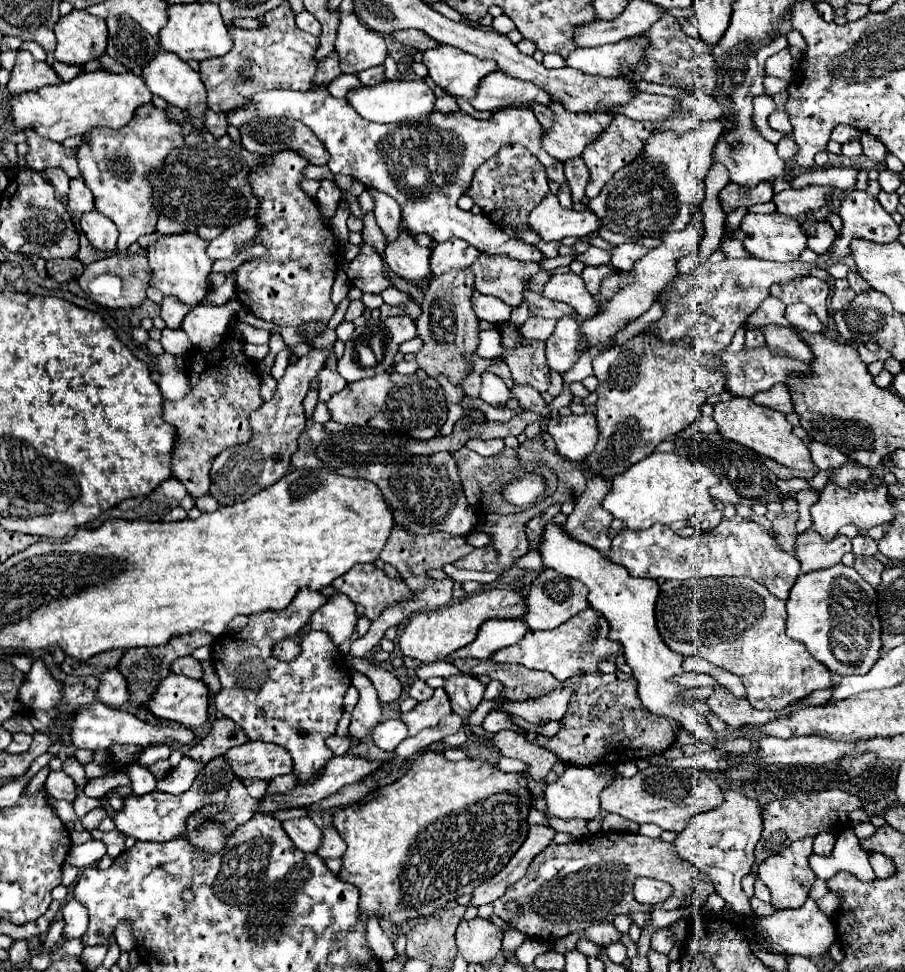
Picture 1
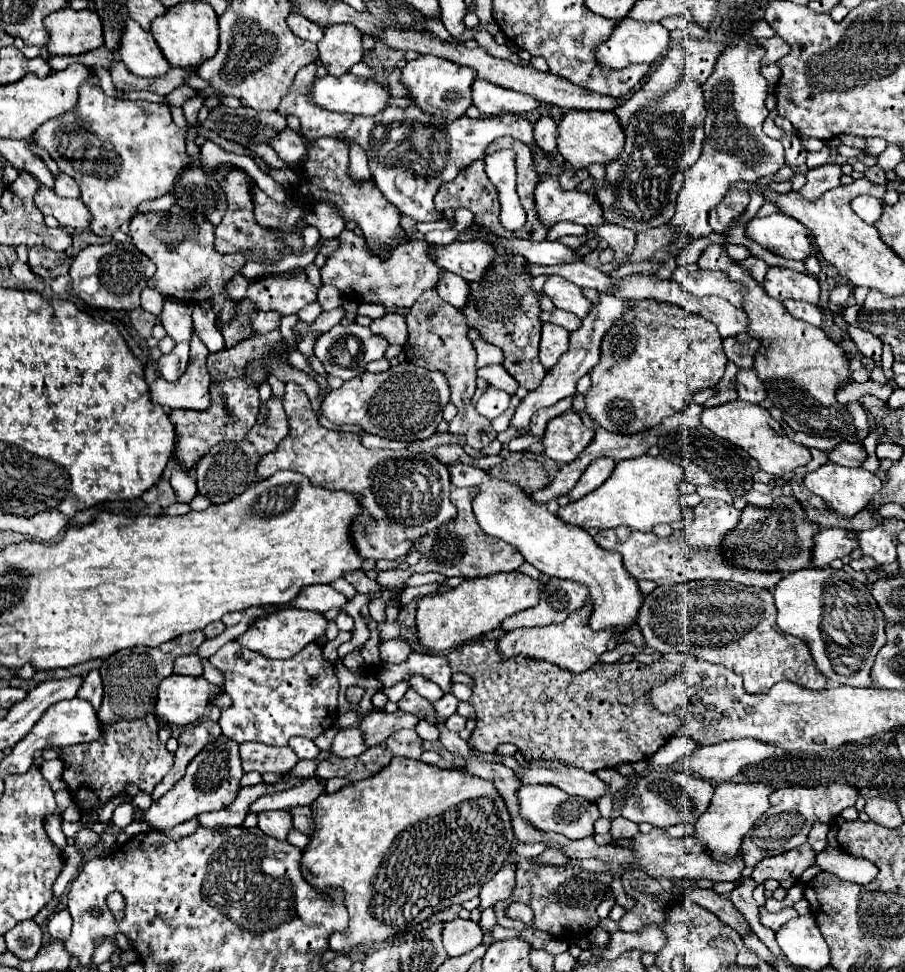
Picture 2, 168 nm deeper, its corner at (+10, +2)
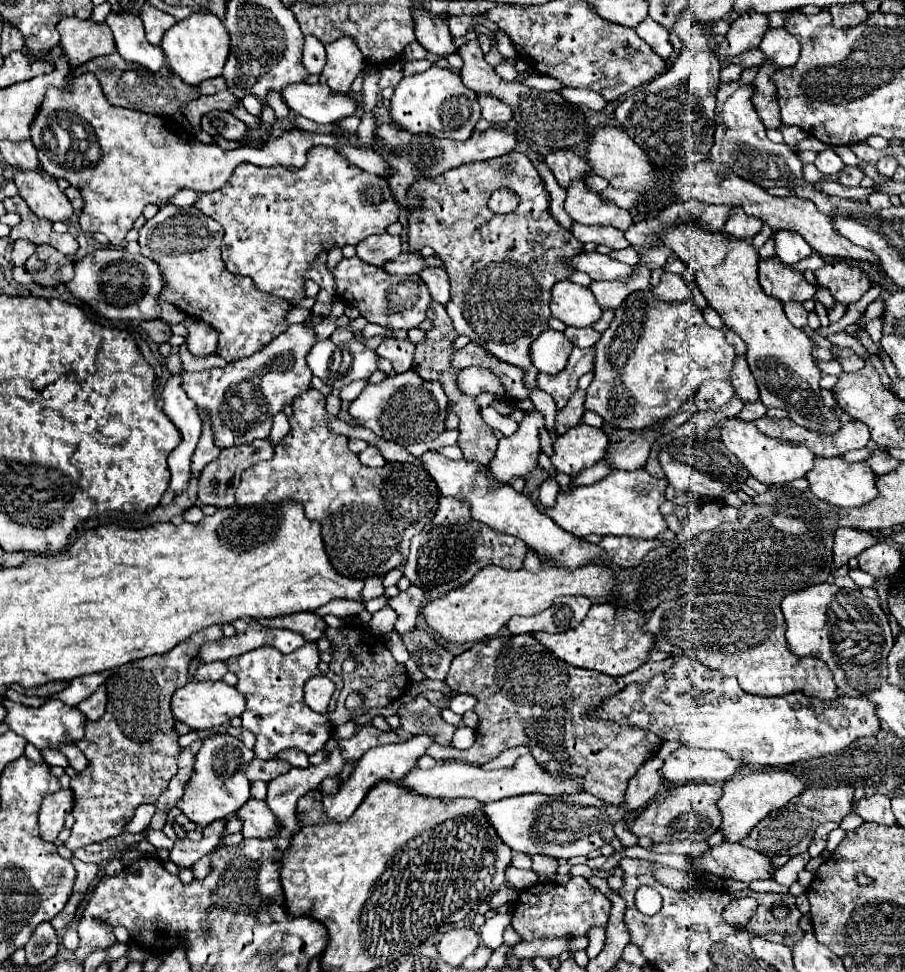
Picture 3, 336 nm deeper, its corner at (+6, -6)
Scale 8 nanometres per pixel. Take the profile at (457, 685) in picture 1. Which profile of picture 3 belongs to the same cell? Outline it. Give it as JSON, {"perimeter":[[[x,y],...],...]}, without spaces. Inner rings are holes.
{"perimeter":[[[413,630],[409,636],[403,636],[403,642],[417,662],[419,670],[429,680],[445,680],[449,674],[449,666],[453,660],[453,654],[443,650],[427,632]]]}

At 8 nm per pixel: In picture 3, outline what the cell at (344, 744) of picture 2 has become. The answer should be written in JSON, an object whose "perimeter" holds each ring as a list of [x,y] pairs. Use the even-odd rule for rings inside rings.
{"perimeter":[[[337,746],[321,764],[309,766],[309,768],[291,768],[287,774],[275,778],[269,782],[269,792],[267,792],[267,806],[273,810],[277,818],[285,824],[285,830],[289,836],[299,832],[299,822],[295,816],[295,802],[303,794],[317,790],[317,786],[325,778],[335,778],[341,768],[343,768],[343,748]]]}

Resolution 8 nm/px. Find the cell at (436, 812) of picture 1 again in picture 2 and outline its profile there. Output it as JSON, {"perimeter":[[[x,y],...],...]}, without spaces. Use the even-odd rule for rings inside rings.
{"perimeter":[[[393,758],[371,778],[319,796],[311,810],[315,828],[303,852],[301,870],[315,890],[339,888],[345,892],[343,904],[349,912],[349,926],[329,938],[329,950],[337,954],[349,954],[363,944],[409,932],[431,914],[479,896],[483,884],[505,864],[515,840],[511,816],[493,782],[409,758]]]}

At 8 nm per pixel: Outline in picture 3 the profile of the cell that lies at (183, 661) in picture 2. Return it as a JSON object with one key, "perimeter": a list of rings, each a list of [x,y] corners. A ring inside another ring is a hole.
{"perimeter":[[[209,662],[199,666],[193,680],[221,680],[225,674],[227,674],[227,668],[223,662]]]}

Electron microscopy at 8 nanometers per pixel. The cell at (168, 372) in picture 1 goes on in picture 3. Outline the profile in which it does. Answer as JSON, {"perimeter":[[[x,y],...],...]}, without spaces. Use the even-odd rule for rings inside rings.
{"perimeter":[[[197,408],[199,418],[203,422],[203,432],[201,432],[201,440],[193,452],[191,458],[191,472],[197,476],[211,460],[215,460],[219,456],[219,448],[215,446],[215,438],[213,438],[213,430],[211,430],[211,420],[207,418],[207,412],[203,412],[201,408]]]}

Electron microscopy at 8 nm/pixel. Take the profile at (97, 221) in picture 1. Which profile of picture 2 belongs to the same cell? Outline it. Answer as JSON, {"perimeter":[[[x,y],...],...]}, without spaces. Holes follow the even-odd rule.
{"perimeter":[[[39,186],[33,200],[35,200],[35,206],[45,216],[57,218],[61,226],[69,226],[69,228],[77,228],[77,230],[89,228],[89,216],[91,214],[81,200],[61,198],[55,194],[53,188],[47,188],[47,186]]]}

